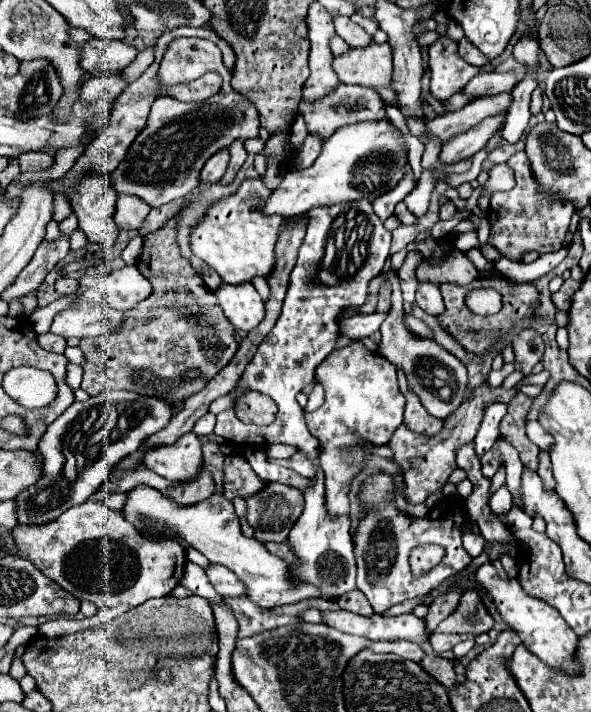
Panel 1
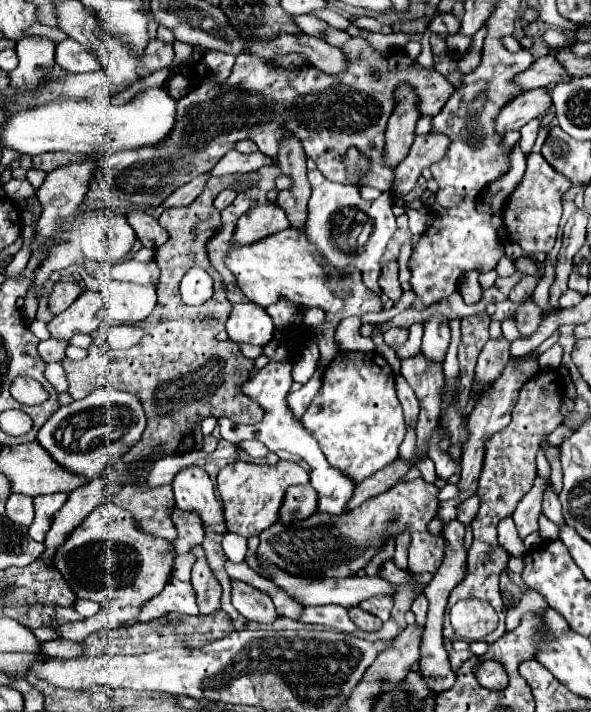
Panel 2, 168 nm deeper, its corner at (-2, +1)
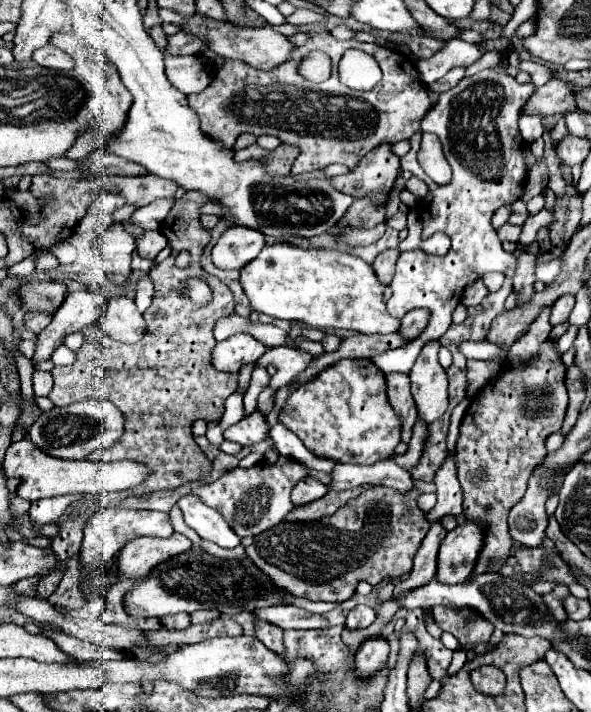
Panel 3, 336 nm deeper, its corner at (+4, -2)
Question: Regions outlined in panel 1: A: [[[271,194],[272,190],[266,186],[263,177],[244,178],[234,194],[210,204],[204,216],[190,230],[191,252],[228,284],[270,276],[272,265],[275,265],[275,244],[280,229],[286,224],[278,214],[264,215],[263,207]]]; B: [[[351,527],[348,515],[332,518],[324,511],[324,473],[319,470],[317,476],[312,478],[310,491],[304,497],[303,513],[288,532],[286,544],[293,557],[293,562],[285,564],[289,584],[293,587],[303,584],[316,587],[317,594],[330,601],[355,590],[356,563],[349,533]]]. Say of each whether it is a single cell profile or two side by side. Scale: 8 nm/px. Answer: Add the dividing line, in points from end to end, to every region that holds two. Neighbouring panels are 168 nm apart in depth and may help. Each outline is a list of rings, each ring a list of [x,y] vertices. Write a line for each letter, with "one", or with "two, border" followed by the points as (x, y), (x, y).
A: one
B: one

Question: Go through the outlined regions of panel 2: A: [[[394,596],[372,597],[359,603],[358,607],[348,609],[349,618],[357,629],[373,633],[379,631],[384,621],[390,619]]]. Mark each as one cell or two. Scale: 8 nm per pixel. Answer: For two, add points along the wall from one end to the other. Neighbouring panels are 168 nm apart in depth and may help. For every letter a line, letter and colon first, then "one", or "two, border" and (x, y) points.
A: two, border (358, 605), (361, 609), (374, 614), (382, 622)

